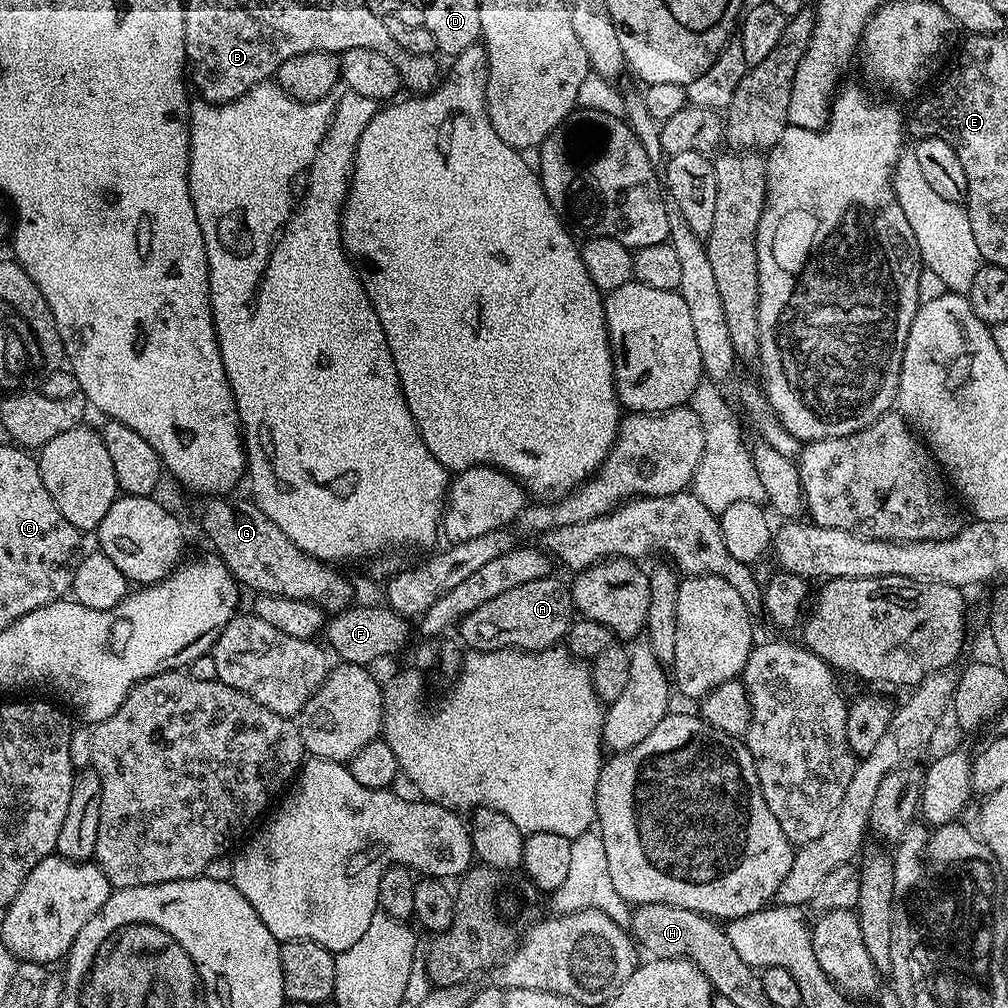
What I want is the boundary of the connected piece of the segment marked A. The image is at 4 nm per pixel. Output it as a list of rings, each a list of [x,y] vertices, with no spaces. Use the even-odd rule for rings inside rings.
[[[549,574],[534,582],[525,582],[522,586],[514,586],[514,590],[506,590],[506,594],[498,594],[498,598],[490,598],[478,610],[474,610],[462,621],[464,636],[468,640],[476,640],[475,651],[493,652],[503,648],[516,648],[519,652],[541,652],[547,648],[555,648],[567,637],[569,628],[574,623],[572,594],[567,583],[555,580]]]

